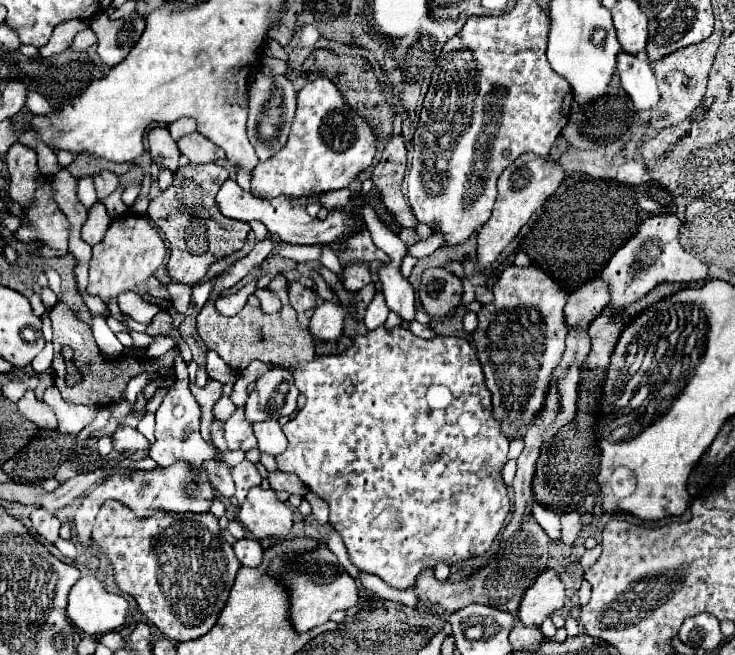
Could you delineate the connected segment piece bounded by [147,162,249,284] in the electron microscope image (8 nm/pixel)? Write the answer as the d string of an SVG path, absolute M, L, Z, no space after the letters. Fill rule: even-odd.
M215 162L187 164L185 168L177 168L173 184L151 200L147 216L165 234L169 244L167 272L175 282L197 284L205 276L209 264L243 248L249 224L223 216L215 202L215 196L227 178L229 172Z

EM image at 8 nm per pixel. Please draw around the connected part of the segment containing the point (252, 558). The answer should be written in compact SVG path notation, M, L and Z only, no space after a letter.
M241 538L233 544L233 550L235 550L235 556L237 560L241 562L241 566L249 566L249 568L255 568L261 564L261 556L263 556L263 548L257 540L253 538Z

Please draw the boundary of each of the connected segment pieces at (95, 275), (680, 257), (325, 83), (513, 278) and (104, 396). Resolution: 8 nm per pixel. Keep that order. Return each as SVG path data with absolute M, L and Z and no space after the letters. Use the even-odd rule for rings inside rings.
M129 214L119 216L111 222L103 240L93 246L93 258L89 264L89 284L87 292L91 296L101 298L105 304L109 300L117 300L121 292L139 290L147 284L153 272L165 262L165 242L159 232L151 226L147 216Z
M661 214L641 222L641 230L601 270L599 278L609 288L609 308L623 312L627 306L665 282L697 282L707 278L707 266L691 256L679 242L683 222L675 214Z
M319 76L297 92L297 110L289 138L273 158L255 166L251 192L257 198L271 200L281 194L309 196L341 190L347 188L355 176L373 162L373 156L375 136L371 126L349 110L329 78Z
M507 266L499 274L493 294L493 302L485 304L477 314L479 326L473 332L473 342L479 350L485 384L493 396L493 416L511 442L521 438L521 430L537 418L549 390L551 372L565 352L563 306L567 304L567 294L535 266Z
M55 304L51 310L49 310L49 318L51 318L51 324L53 324L53 346L57 348L55 350L55 358L53 358L53 372L55 372L55 386L57 386L57 380L63 380L65 378L65 360L61 356L61 348L69 346L73 348L73 362L77 366L83 366L83 382L71 386L71 388L59 388L59 392L63 394L65 400L69 402L79 402L79 404L101 404L101 406L107 406L107 404L113 404L113 402L119 402L121 396L125 394L125 388L127 388L127 382L141 374L141 372L158 371L162 368L173 367L175 356L177 355L177 348L171 349L166 352L163 356L157 358L157 360L147 360L147 362L154 362L153 364L148 363L145 365L143 360L131 360L131 358L103 358L97 344L95 344L95 338L93 338L93 332L91 328L77 320L75 314L71 312L71 308L67 308L65 304Z

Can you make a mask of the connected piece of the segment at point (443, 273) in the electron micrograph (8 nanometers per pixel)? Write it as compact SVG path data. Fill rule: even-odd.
M429 268L423 272L419 298L431 318L445 318L451 314L463 296L461 280L445 268Z

